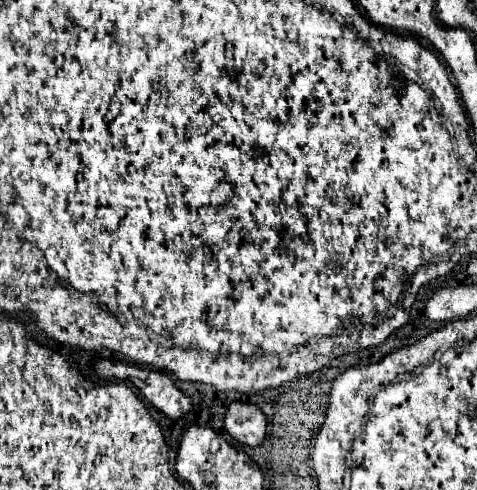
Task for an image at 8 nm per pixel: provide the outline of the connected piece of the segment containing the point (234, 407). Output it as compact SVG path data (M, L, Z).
M233 402L225 414L225 430L241 444L259 446L265 440L267 418L253 404Z

